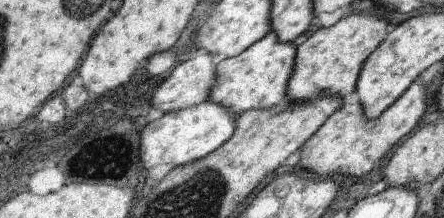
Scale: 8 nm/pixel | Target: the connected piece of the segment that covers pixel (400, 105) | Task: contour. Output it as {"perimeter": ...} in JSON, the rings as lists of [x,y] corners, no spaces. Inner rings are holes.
{"perimeter":[[[413,82],[404,94],[381,116],[367,120],[362,105],[342,104],[326,120],[324,126],[300,149],[299,165],[320,179],[362,178],[372,172],[374,164],[384,158],[392,146],[412,134],[426,110],[426,84]]]}

